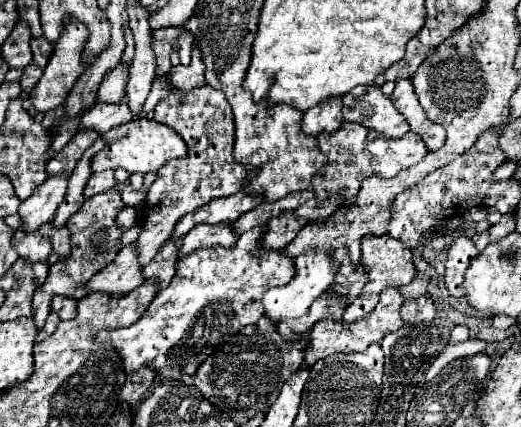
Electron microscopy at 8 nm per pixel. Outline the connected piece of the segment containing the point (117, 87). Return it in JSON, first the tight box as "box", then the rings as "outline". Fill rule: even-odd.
{"box":[97,61,129,103],"outline":[[[121,61],[113,71],[109,71],[103,77],[103,83],[99,85],[97,91],[97,101],[99,103],[119,103],[125,97],[125,87],[129,79],[129,65]]]}

